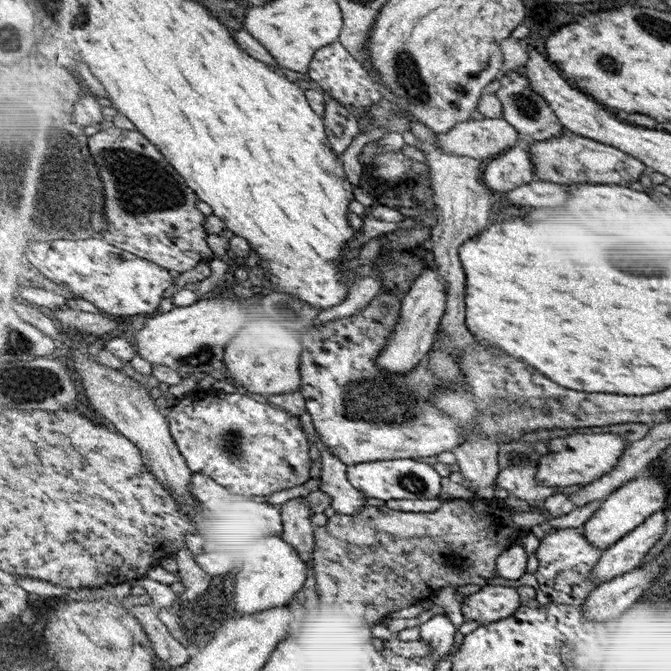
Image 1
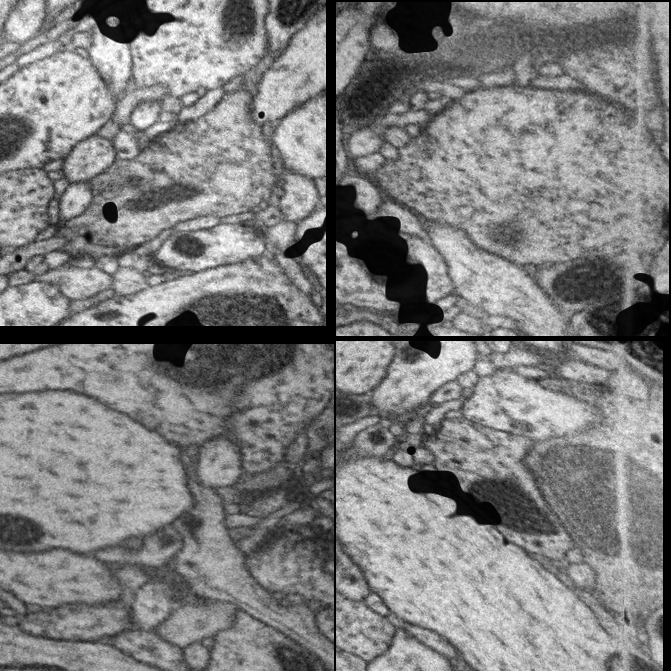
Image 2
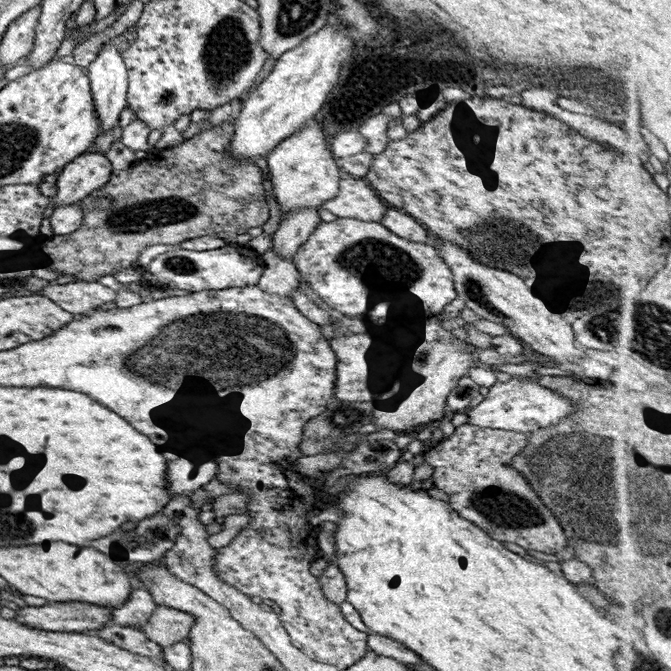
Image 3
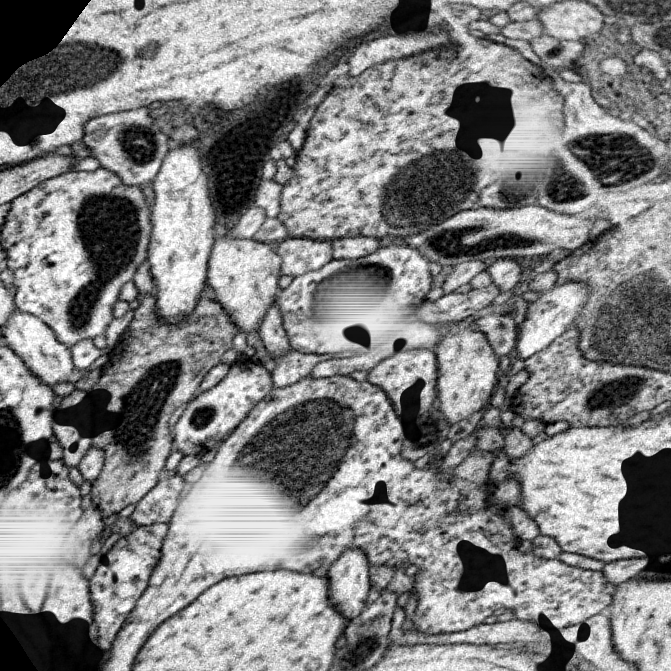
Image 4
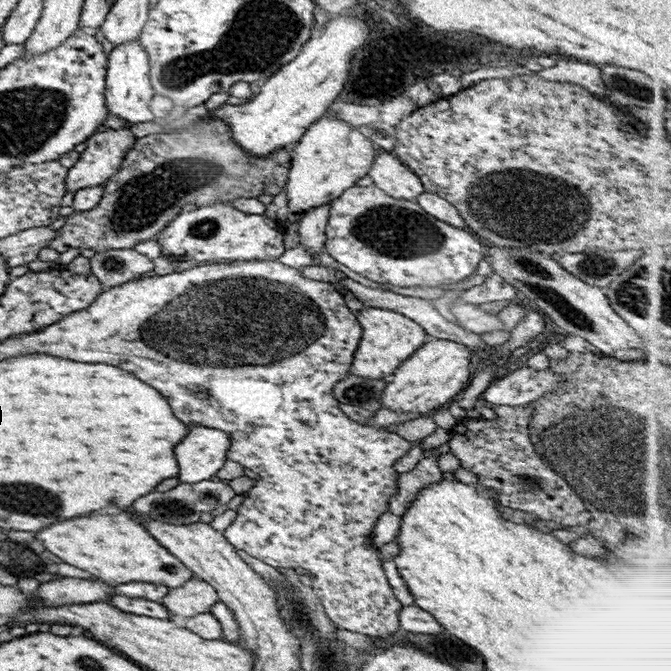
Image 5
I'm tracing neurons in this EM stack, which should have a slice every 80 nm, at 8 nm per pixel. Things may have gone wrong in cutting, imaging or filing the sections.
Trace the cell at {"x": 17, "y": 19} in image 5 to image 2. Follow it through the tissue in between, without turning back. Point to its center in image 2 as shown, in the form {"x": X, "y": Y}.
{"x": 23, "y": 22}

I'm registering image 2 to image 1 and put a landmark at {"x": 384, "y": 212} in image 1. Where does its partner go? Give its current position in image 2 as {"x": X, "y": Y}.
{"x": 286, "y": 523}

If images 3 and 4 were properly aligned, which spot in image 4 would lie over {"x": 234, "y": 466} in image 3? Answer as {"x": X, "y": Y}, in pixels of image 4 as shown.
{"x": 380, "y": 531}

